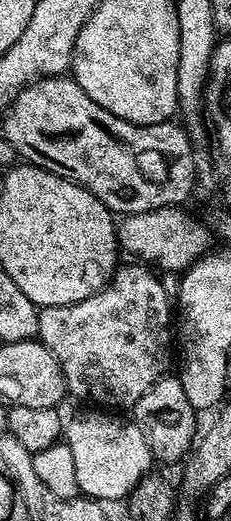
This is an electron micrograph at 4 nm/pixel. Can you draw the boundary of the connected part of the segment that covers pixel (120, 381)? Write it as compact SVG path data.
M142 263L119 264L114 278L96 295L71 305L48 305L38 311L38 336L60 363L67 394L78 401L91 401L91 406L106 411L130 411L135 403L172 365L172 297L166 294L162 281L153 268Z

